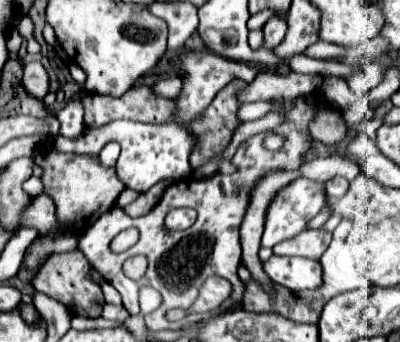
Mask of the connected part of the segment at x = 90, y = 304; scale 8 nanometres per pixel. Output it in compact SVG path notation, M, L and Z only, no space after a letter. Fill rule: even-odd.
M79 249L69 251L67 255L59 255L59 257L55 253L47 259L47 263L41 267L37 277L33 279L33 287L37 291L43 291L45 295L53 295L53 299L59 299L69 309L71 315L99 317L101 307L103 307L103 293L97 283L87 279L89 269L91 269L91 265L87 263L87 259L83 257L83 253Z

